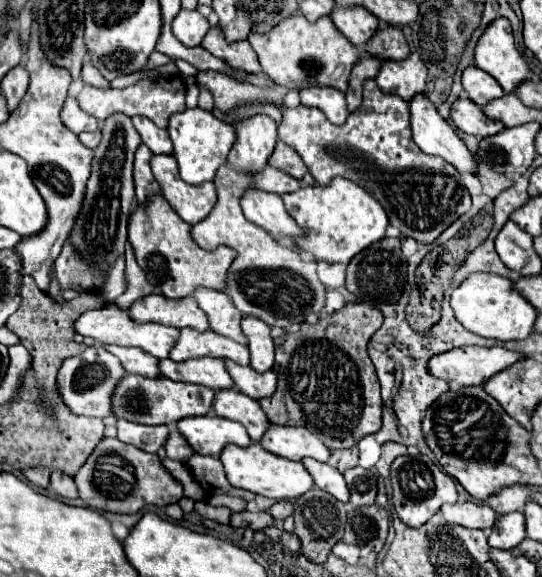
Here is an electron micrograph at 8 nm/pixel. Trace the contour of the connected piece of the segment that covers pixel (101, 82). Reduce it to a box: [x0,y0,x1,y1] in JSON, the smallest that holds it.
[82,61,110,89]

